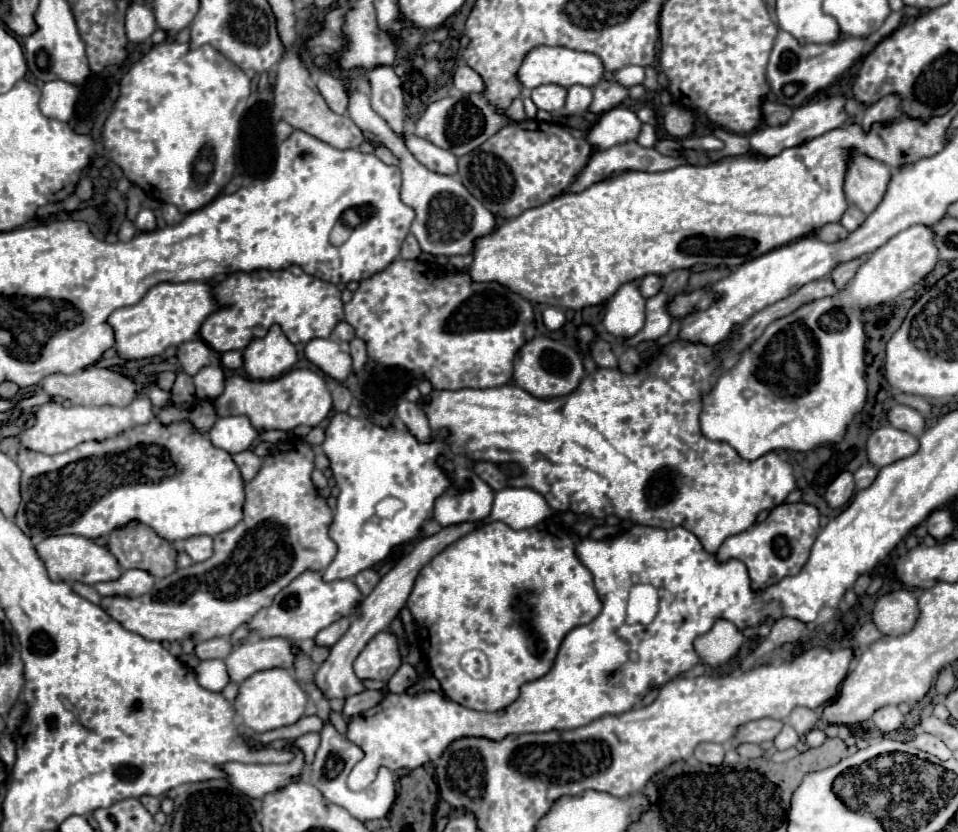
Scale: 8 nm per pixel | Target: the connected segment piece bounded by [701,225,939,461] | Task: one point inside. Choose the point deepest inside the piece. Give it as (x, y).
(800, 384)

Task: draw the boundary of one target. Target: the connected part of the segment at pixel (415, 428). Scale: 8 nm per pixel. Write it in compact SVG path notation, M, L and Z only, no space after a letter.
M403 399L397 405L397 415L403 421L403 425L407 425L407 429L411 429L411 433L415 433L415 437L419 437L419 441L431 441L433 431L429 429L427 417L417 403Z

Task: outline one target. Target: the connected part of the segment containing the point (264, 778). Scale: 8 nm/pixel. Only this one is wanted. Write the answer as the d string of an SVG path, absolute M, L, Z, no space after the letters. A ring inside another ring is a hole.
M289 745L289 749L293 751L295 757L283 765L227 763L219 769L227 775L227 783L231 787L245 793L247 797L263 799L267 793L275 793L275 789L281 789L283 785L289 785L301 779L303 769L305 769L303 751L297 745Z

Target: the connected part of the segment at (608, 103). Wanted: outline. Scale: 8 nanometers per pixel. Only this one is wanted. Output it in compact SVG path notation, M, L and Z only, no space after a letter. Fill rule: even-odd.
M603 79L593 89L595 89L593 91L593 103L589 105L589 111L595 113L595 115L601 115L601 113L617 107L629 95L629 89L627 87L615 83L615 81L607 81L607 79Z

